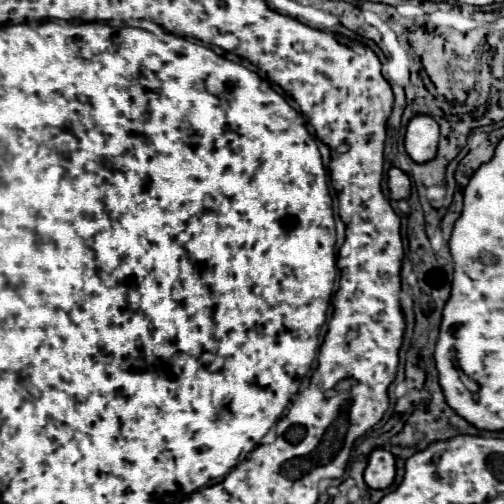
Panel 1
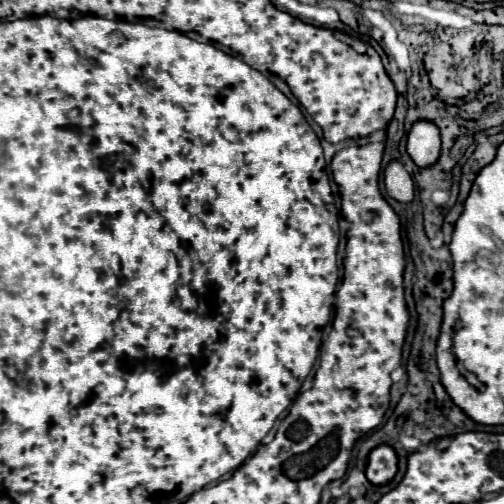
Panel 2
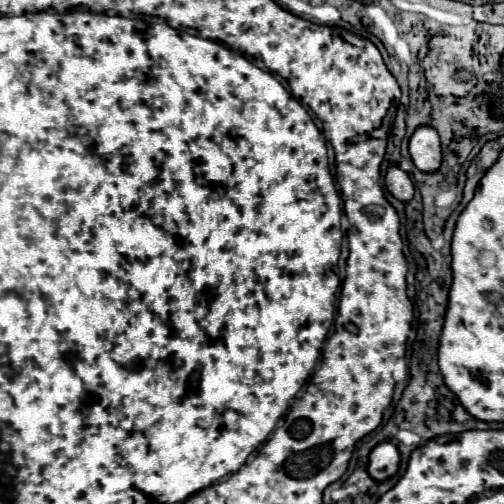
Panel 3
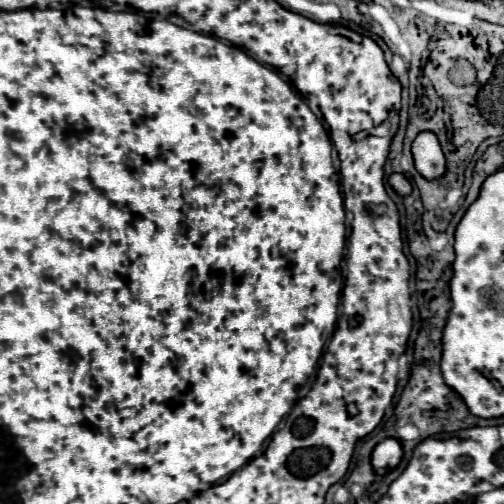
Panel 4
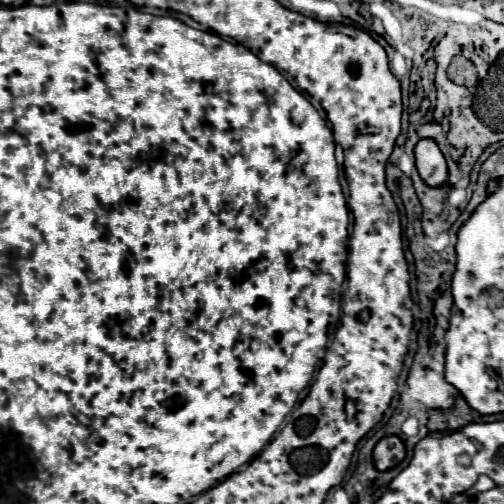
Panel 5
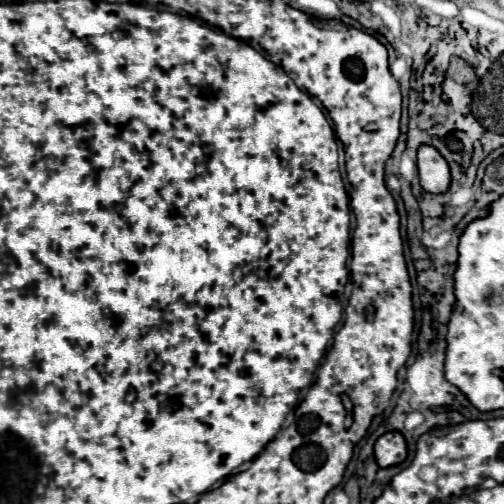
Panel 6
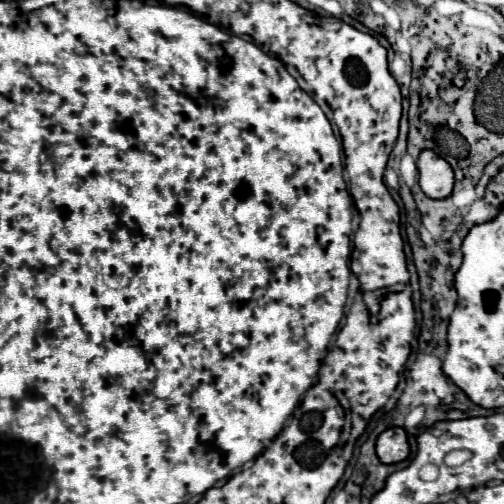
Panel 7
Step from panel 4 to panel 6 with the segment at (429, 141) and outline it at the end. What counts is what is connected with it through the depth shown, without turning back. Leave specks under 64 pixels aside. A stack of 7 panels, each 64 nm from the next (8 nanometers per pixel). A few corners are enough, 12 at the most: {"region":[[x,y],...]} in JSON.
{"region":[[432,146],[418,150],[420,186],[430,194],[450,188],[450,168]]}

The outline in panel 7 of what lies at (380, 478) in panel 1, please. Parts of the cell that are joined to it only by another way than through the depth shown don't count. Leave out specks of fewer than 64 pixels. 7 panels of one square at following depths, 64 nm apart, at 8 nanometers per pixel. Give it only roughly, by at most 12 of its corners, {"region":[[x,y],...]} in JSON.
{"region":[[388,428],[378,436],[376,454],[384,464],[408,458],[404,428]]}

